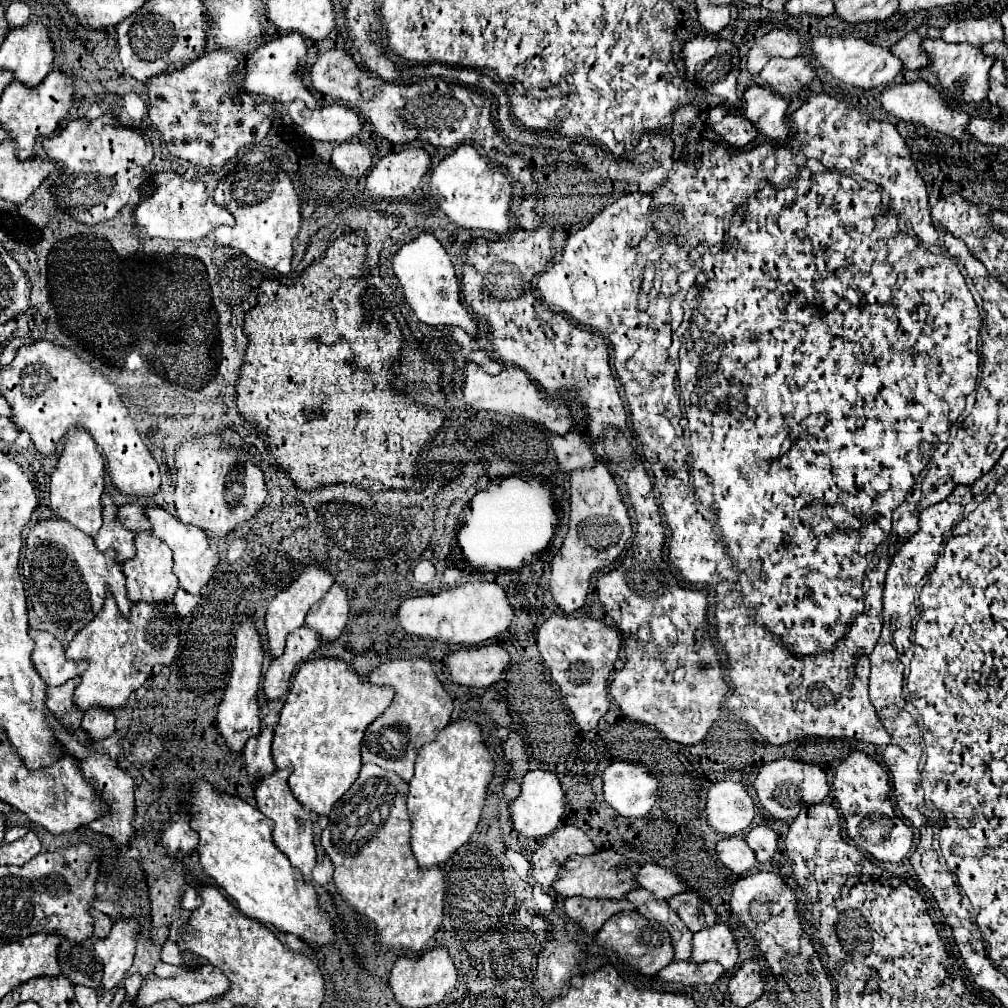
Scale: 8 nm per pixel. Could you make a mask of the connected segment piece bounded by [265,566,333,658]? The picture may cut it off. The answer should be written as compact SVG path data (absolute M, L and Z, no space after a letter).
M307 566L299 578L289 586L285 588L283 592L279 592L267 606L267 616L265 616L265 624L267 624L267 640L269 640L269 650L273 654L273 658L279 658L283 654L283 648L285 648L285 638L289 632L293 632L295 628L303 626L305 622L305 616L309 612L309 608L319 600L323 598L323 594L331 588L333 584L333 576L321 568L321 566Z

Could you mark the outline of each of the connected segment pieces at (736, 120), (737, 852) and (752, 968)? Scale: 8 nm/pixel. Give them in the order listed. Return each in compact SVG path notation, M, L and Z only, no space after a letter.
M717 106L709 110L709 124L715 132L719 132L727 144L735 148L743 148L757 138L757 128L745 116L737 112L729 112L727 106Z
M731 836L731 838L719 840L717 856L727 868L731 868L739 876L741 876L741 864L745 864L745 872L749 872L757 864L755 852L747 846L745 838L741 838L741 836Z
M745 960L733 974L729 980L729 994L737 1006L749 1006L763 994L763 972L757 960Z

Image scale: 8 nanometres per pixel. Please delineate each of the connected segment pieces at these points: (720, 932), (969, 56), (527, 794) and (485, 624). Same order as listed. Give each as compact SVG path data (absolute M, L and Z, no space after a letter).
M725 924L705 928L693 936L693 962L721 962L725 970L733 970L737 964L739 948L733 932Z
M927 38L923 42L923 50L931 56L931 70L937 74L939 84L941 78L945 82L943 92L945 98L955 104L955 102L981 102L987 92L989 92L989 70L995 62L993 56L985 56L981 48L975 48L971 44L949 44L945 40L931 40Z
M531 770L525 774L521 784L521 794L509 806L515 830L527 838L541 838L551 834L559 822L565 818L565 792L561 788L559 776L553 770Z
M469 582L439 594L427 594L427 596L417 596L417 598L407 598L397 616L395 616L403 630L407 634L415 636L427 636L435 638L441 642L451 642L451 644L483 644L485 640L491 640L503 632L509 630L515 610L507 600L505 590L495 584L495 582Z

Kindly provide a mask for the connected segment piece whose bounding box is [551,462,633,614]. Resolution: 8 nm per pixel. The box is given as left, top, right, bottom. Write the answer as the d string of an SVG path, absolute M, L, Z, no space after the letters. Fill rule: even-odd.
M605 464L571 472L571 522L569 534L551 564L551 594L565 614L579 610L589 594L591 576L615 562L631 538L631 518L621 500L613 474ZM609 558L609 562L607 562Z

